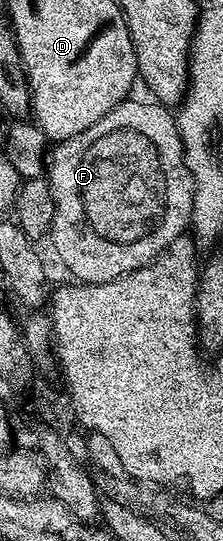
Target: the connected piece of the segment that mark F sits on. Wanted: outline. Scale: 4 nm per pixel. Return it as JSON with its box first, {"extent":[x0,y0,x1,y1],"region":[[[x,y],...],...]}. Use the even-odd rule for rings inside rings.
{"extent":[47,99,195,285],"region":[[[126,99],[121,104],[116,105],[99,123],[87,127],[79,135],[75,135],[66,141],[56,142],[52,146],[47,157],[47,180],[49,190],[55,199],[55,219],[51,234],[53,237],[53,251],[58,262],[65,264],[65,269],[70,273],[72,280],[77,283],[94,285],[95,283],[107,283],[111,279],[119,279],[119,275],[127,275],[139,267],[149,264],[156,259],[167,246],[182,236],[190,228],[193,219],[193,191],[195,182],[193,174],[187,164],[181,131],[177,127],[176,116],[166,106],[160,103],[148,105],[145,101],[133,101]]]}

